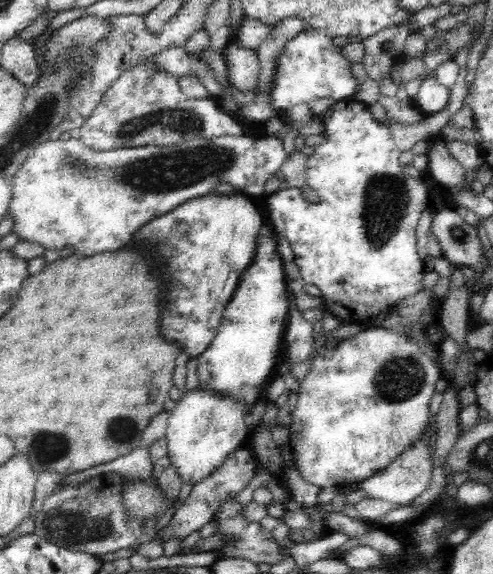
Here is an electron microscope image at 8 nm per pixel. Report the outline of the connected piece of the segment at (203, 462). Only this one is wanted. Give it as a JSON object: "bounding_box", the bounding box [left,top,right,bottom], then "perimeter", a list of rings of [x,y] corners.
{"bounding_box":[166,387,251,486],"perimeter":[[[198,387],[185,393],[176,402],[176,407],[169,412],[166,426],[166,442],[171,465],[177,469],[180,480],[193,486],[196,482],[205,481],[227,459],[227,456],[243,446],[251,436],[250,427],[245,424],[245,403],[233,399],[231,395],[215,393],[209,389]]]}

